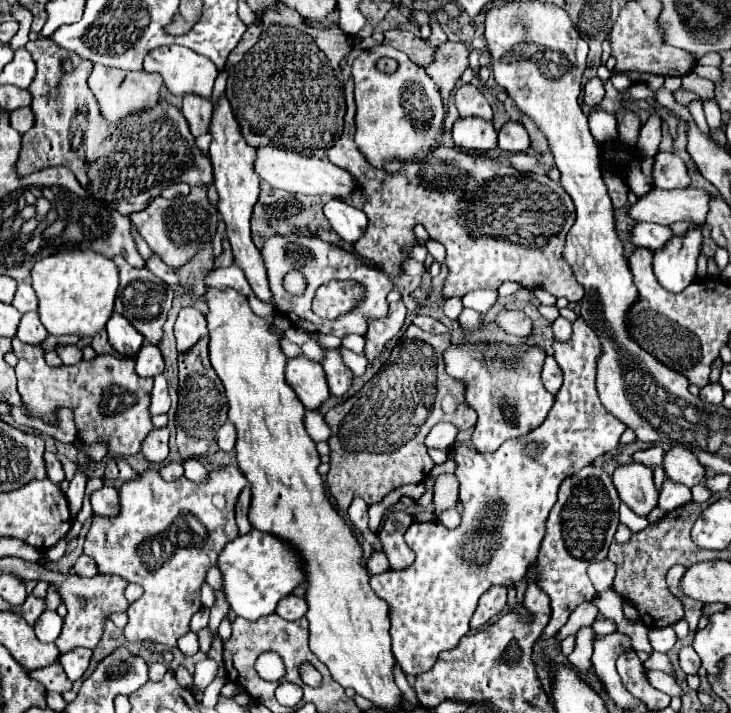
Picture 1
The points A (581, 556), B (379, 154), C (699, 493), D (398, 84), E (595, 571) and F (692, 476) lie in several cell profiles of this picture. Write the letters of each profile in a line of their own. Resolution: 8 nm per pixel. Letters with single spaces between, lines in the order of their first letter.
A
B D
C
E
F

